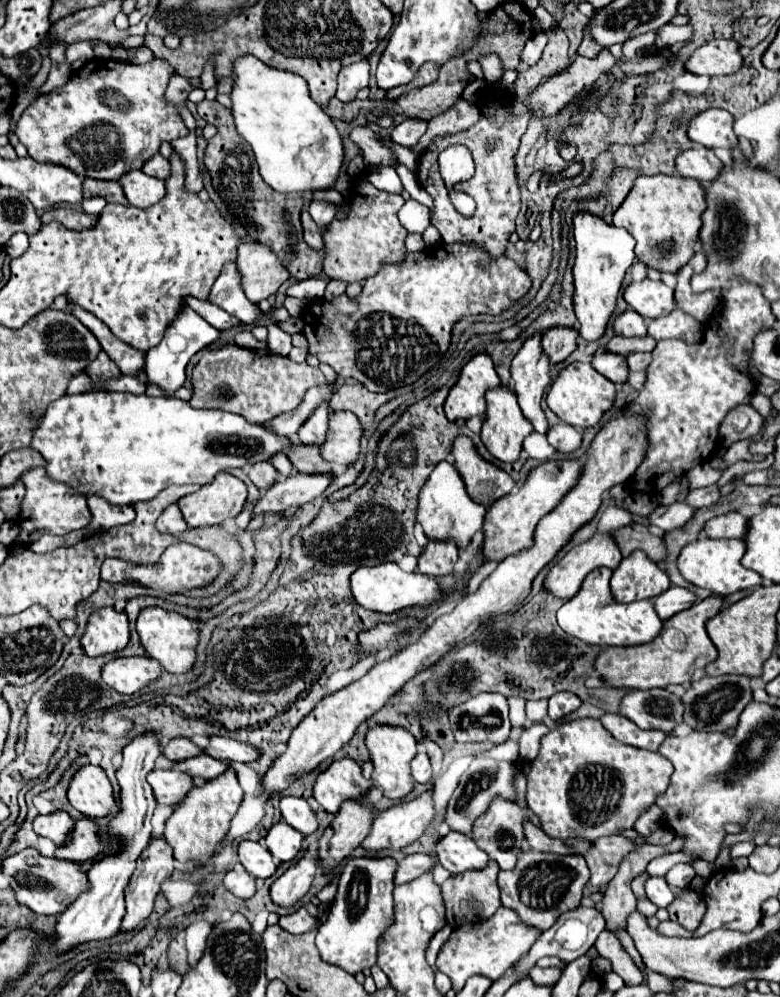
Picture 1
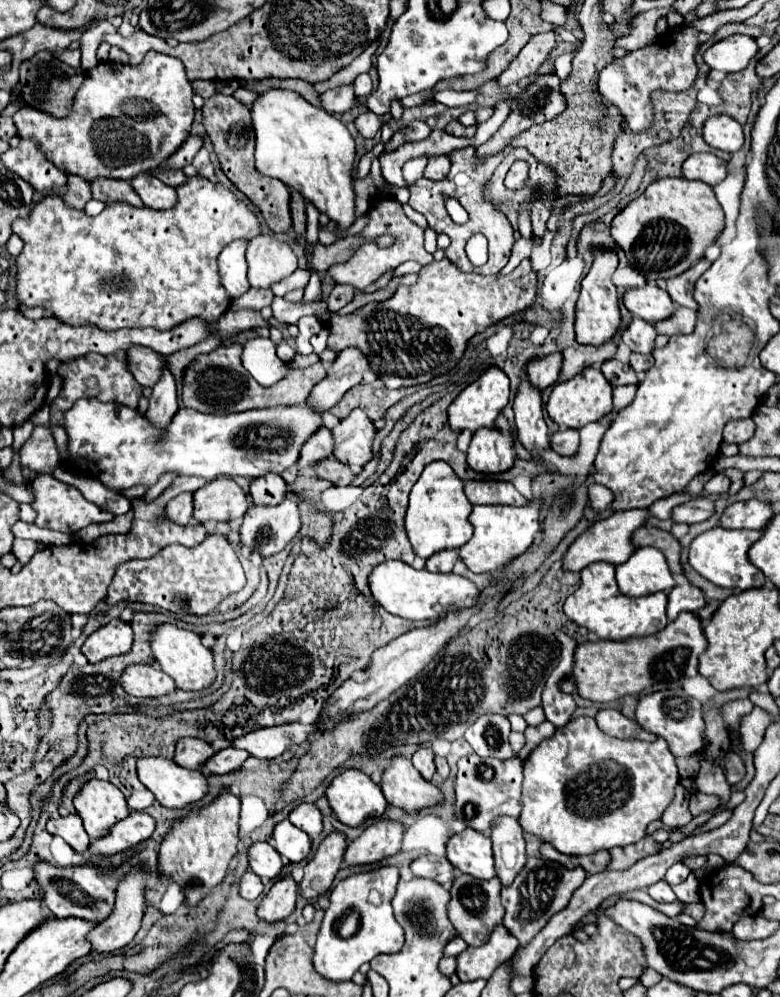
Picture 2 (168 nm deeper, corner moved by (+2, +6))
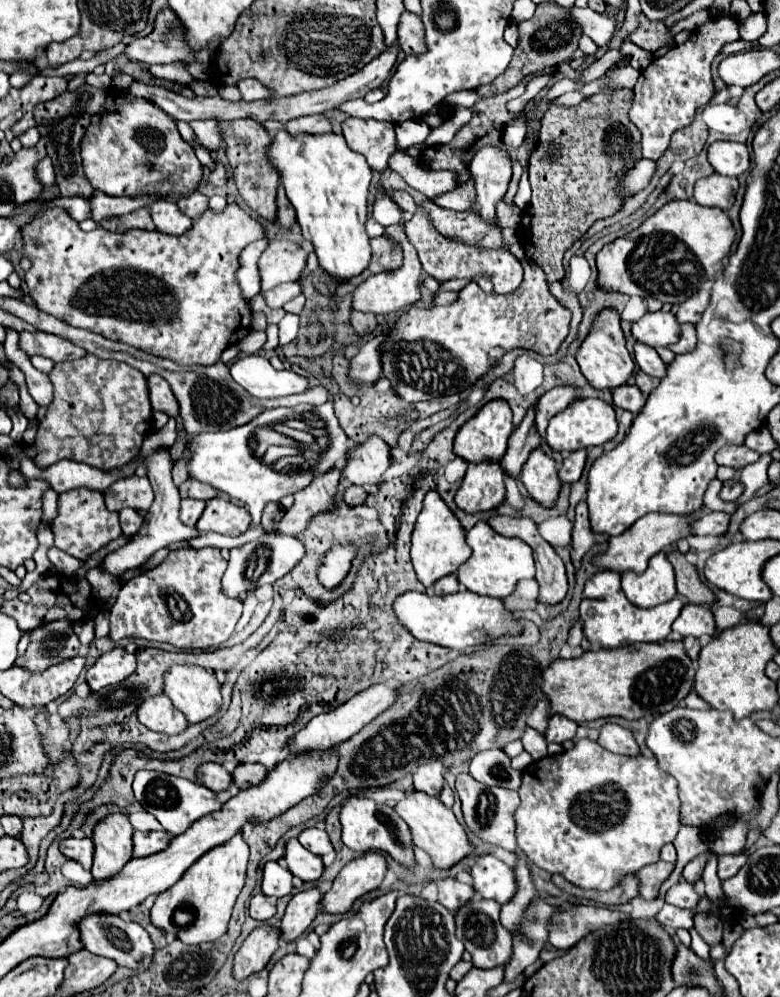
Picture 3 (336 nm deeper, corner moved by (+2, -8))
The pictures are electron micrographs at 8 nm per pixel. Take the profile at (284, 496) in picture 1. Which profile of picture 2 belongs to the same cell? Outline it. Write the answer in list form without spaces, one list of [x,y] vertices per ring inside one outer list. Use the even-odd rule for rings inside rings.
[[[297,495],[295,499],[285,499],[275,507],[253,505],[241,523],[241,543],[251,547],[261,557],[277,555],[301,529]]]

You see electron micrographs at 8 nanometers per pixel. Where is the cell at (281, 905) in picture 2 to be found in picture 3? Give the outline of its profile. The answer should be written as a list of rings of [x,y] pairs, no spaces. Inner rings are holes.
[[[267,923],[251,931],[251,935],[243,941],[241,949],[235,955],[235,967],[233,967],[235,977],[245,979],[251,973],[261,971],[271,959],[271,955],[277,951],[279,939],[281,939],[281,929],[271,927]]]

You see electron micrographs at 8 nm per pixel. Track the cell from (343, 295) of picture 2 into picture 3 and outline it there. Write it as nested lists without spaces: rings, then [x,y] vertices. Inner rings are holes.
[[[351,311],[351,325],[357,335],[365,335],[377,327],[377,319],[373,313],[363,313],[363,311]]]

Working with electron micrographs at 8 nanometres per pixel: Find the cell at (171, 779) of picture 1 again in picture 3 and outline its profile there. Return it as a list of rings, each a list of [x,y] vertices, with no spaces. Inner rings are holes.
[[[137,771],[135,781],[133,781],[133,791],[135,799],[151,813],[155,819],[169,831],[169,833],[183,833],[193,821],[201,819],[203,815],[209,815],[217,809],[221,809],[221,803],[215,801],[215,793],[209,791],[205,785],[183,779],[183,777],[173,777],[167,773],[159,771]]]

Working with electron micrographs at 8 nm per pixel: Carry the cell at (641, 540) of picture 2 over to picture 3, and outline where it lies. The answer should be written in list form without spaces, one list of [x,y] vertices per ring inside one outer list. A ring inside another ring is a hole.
[[[671,551],[667,553],[667,559],[675,567],[675,577],[677,577],[677,591],[683,595],[689,603],[713,603],[713,593],[709,591],[707,585],[699,581],[699,575],[695,567],[685,559],[683,553]]]

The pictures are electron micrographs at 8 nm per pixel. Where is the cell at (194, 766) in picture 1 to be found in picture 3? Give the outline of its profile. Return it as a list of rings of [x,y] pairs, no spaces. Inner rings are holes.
[[[243,763],[243,765],[237,765],[237,769],[231,773],[233,785],[237,789],[251,787],[253,783],[259,783],[265,775],[267,775],[267,767],[263,767],[261,763]]]

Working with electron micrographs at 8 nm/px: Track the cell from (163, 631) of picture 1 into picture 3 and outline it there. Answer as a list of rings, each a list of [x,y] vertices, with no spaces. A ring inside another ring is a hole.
[[[171,665],[165,671],[163,691],[189,723],[199,723],[221,707],[219,681],[199,665]]]

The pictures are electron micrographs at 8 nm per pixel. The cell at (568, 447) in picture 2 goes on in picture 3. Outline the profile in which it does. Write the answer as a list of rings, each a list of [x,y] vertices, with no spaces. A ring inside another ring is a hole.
[[[579,449],[579,451],[569,453],[569,455],[563,459],[563,465],[561,465],[561,469],[559,469],[561,481],[565,481],[565,483],[575,483],[575,481],[581,477],[581,473],[583,473],[585,459],[587,459],[587,449]]]

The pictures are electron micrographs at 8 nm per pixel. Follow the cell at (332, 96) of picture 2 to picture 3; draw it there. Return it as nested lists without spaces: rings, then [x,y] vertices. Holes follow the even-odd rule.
[[[305,115],[299,119],[291,119],[287,121],[287,131],[291,135],[297,133],[329,133],[331,131],[331,121],[327,115]]]

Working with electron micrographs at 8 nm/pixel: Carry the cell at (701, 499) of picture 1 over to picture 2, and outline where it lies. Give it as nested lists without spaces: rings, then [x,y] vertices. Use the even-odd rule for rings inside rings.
[[[717,473],[717,475],[705,485],[705,491],[707,491],[707,493],[725,493],[725,491],[729,489],[729,485],[731,485],[729,477]]]

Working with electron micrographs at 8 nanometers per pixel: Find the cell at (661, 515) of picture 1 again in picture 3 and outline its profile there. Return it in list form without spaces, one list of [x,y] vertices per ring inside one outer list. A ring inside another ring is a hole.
[[[711,511],[711,513],[695,519],[695,523],[691,523],[691,525],[693,525],[691,527],[693,535],[723,535],[729,525],[729,515]]]

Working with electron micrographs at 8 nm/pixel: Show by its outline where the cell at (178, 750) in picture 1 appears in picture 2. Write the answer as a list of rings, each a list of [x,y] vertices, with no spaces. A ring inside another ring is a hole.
[[[181,739],[175,751],[175,763],[187,769],[201,769],[209,757],[213,757],[213,749],[203,739]]]

